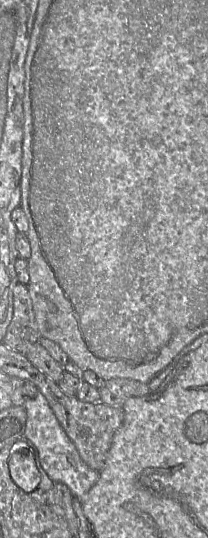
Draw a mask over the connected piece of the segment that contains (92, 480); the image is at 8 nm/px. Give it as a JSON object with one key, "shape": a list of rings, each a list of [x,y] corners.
{"shape":[[[40,391],[34,398],[26,399],[24,407],[26,409],[27,419],[23,437],[26,438],[32,444],[33,453],[34,449],[38,453],[40,464],[46,472],[46,474],[48,475],[48,477],[52,481],[54,481],[54,483],[60,482],[67,485],[72,495],[74,495],[80,500],[98,481],[99,472],[89,468],[81,459],[74,443],[64,431],[63,427],[56,418],[53,410],[51,409],[48,401]]]}

